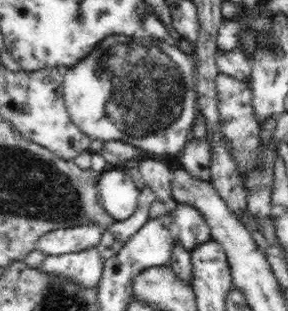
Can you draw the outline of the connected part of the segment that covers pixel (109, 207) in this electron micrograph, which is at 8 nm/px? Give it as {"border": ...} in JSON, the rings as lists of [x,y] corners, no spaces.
{"border":[[[112,167],[98,175],[98,200],[116,221],[125,221],[135,213],[139,192],[125,170]]]}

